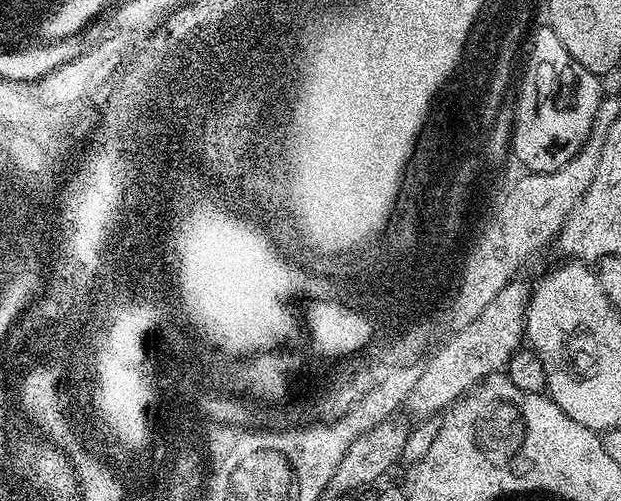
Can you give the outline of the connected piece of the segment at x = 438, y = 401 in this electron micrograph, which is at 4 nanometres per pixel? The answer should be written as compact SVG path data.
M522 279L510 281L497 296L493 303L477 315L477 319L466 322L462 327L456 328L451 336L455 339L431 365L422 362L419 378L413 385L406 397L406 408L411 408L416 413L416 418L427 418L431 414L442 414L451 408L463 394L469 392L474 385L478 385L484 377L492 373L500 372L509 359L525 341L525 330L527 328L527 300L531 297L531 289Z

